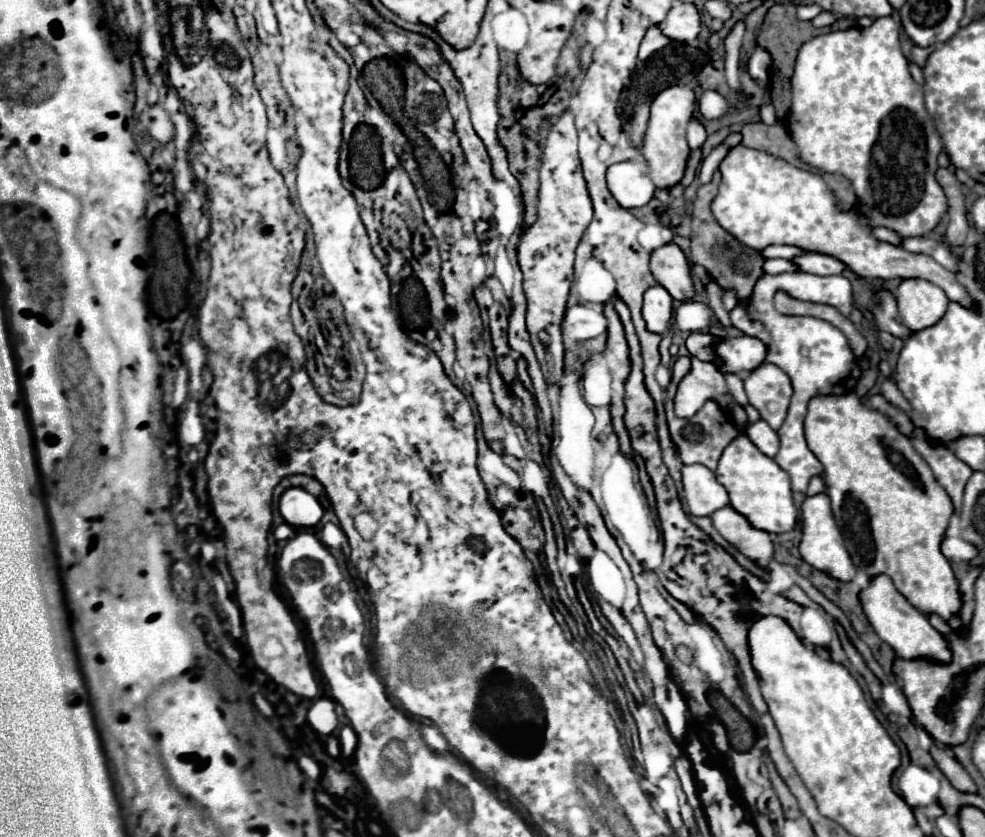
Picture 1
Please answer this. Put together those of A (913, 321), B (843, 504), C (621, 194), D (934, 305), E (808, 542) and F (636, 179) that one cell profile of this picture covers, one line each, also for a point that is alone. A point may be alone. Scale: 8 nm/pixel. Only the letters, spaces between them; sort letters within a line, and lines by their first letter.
A D
B
C F
E

